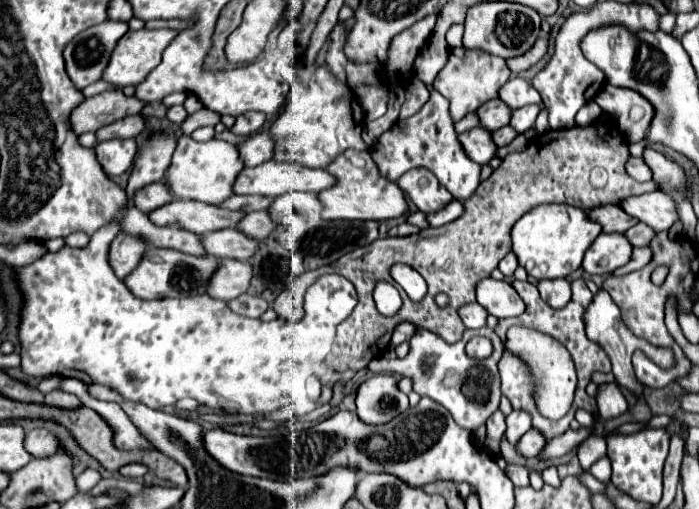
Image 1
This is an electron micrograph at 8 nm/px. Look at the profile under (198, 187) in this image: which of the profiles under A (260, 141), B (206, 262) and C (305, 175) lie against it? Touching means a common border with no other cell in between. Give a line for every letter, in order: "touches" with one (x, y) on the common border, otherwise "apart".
A: touches (239, 155)
B: apart
C: touches (235, 179)

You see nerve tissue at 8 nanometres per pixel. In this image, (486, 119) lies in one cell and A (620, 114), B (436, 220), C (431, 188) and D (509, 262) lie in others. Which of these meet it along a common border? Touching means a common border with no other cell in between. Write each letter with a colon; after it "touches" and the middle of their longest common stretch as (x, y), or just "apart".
A: apart
B: apart
C: apart
D: apart

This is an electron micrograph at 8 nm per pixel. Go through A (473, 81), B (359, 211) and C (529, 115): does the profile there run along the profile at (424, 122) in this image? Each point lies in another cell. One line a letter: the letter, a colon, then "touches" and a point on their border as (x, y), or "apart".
A: touches (448, 104)
B: touches (379, 170)
C: apart

